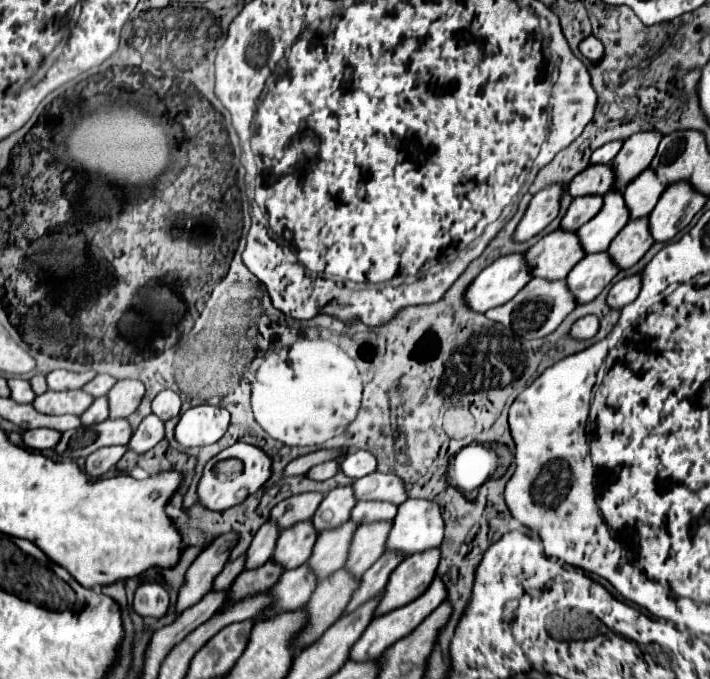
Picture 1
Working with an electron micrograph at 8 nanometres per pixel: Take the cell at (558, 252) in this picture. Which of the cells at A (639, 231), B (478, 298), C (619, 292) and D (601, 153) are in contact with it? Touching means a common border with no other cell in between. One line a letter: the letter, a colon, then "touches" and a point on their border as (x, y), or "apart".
A: apart
B: touches (526, 266)
C: apart
D: apart

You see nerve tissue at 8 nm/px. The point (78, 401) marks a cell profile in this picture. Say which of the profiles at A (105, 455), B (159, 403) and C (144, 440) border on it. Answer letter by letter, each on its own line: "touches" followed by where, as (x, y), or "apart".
A: apart
B: apart
C: apart

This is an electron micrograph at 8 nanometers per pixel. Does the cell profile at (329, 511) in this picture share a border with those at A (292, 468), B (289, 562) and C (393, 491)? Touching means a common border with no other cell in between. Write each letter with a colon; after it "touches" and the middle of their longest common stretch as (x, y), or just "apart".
A: apart
B: touches (313, 527)
C: touches (352, 493)

